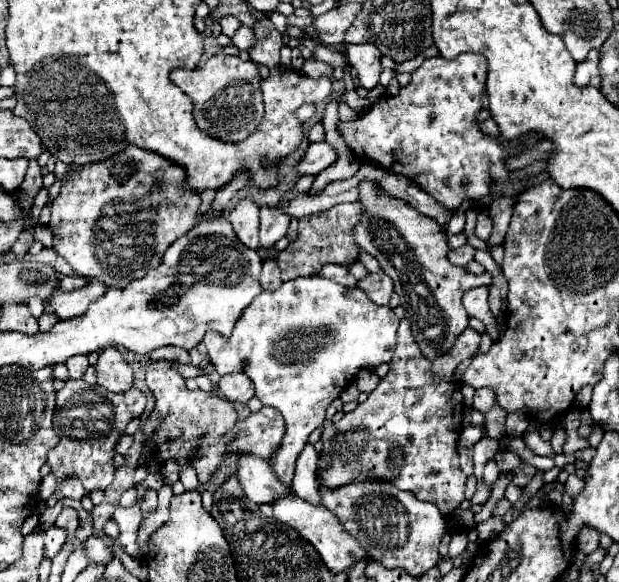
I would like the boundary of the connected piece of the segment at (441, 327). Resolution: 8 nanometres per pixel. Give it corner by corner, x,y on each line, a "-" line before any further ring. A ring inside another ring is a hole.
361,183
359,191
359,201
363,203
365,213
359,227
355,227
355,241
361,249
373,255
383,271
393,279
395,291
401,297
405,317
411,323
415,343
419,345
423,357
437,359
453,347
455,339
469,325
469,315
461,303
463,293
473,287
489,287
492,284
491,273
485,271
477,277
463,267
451,265
447,259
449,245
445,241
445,231
411,205
401,199
391,199
385,191
379,195
379,187
375,183
-
429,299
435,305
429,305

